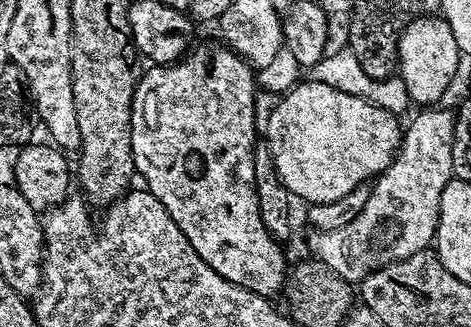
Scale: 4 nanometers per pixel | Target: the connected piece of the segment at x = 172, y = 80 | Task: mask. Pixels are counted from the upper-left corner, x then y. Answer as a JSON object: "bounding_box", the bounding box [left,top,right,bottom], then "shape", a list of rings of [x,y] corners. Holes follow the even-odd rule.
{"bounding_box":[130,42,288,298],"shape":[[[217,42],[218,44],[202,44],[199,43],[197,47],[186,53],[185,56],[180,60],[175,60],[172,64],[164,64],[161,66],[150,66],[139,75],[138,84],[134,87],[134,109],[130,111],[130,133],[132,134],[132,158],[134,159],[134,170],[139,177],[143,176],[146,179],[145,187],[148,189],[151,196],[160,198],[160,202],[168,210],[168,214],[172,214],[172,222],[176,222],[176,226],[180,226],[180,230],[188,238],[188,242],[192,242],[192,250],[196,250],[196,254],[200,254],[200,258],[204,258],[204,262],[208,262],[208,266],[212,266],[212,270],[216,270],[216,274],[220,274],[228,282],[238,284],[242,288],[247,288],[249,292],[255,292],[261,296],[267,298],[274,298],[274,295],[278,291],[283,291],[284,285],[288,280],[288,264],[286,268],[286,256],[282,253],[283,245],[279,241],[275,240],[272,234],[265,229],[264,222],[261,221],[260,206],[257,202],[257,190],[254,185],[254,174],[253,174],[253,160],[254,160],[254,148],[256,145],[256,138],[254,138],[254,90],[256,91],[256,72],[255,69],[251,68],[242,57],[237,56],[231,48],[226,47],[225,43]],[[258,252],[262,256],[266,256],[270,252],[270,256],[274,259],[274,265],[269,268],[268,265],[262,264],[258,268]]]}

